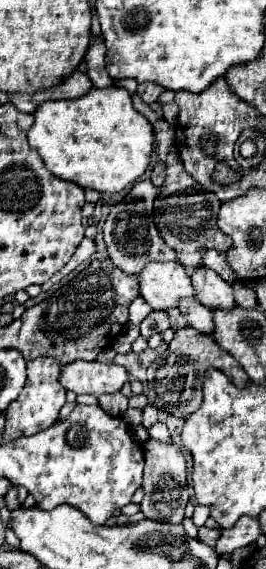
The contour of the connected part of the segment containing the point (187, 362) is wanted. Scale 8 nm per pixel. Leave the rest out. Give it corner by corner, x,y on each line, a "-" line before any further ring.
192,326
178,328
174,332
172,342
168,344
168,350
148,366
148,398
150,398
150,402
168,414
182,416
182,418
190,416
192,412
196,412
196,408
200,408
202,378
208,368
222,370
232,380
232,384
236,384
238,388
244,388
248,384
248,374
244,372
244,368
228,352
224,352
212,340
212,336
200,334

